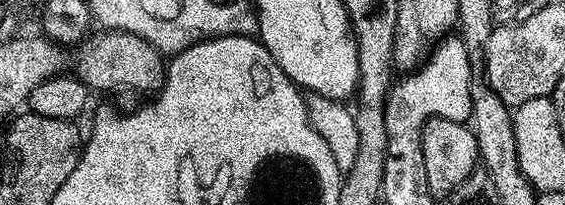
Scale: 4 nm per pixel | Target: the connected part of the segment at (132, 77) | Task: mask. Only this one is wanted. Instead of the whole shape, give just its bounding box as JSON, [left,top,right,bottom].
[76,30,166,94]

